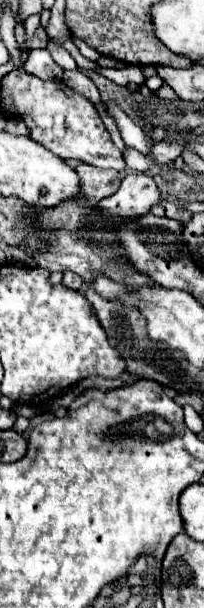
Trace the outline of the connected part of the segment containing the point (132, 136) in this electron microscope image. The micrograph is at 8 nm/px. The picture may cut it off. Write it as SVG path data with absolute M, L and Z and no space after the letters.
M108 102L106 106L108 106L110 114L116 118L118 126L120 126L120 134L122 134L124 144L130 146L130 148L140 150L142 154L150 154L150 148L146 146L146 134L122 112L122 108L116 102Z

